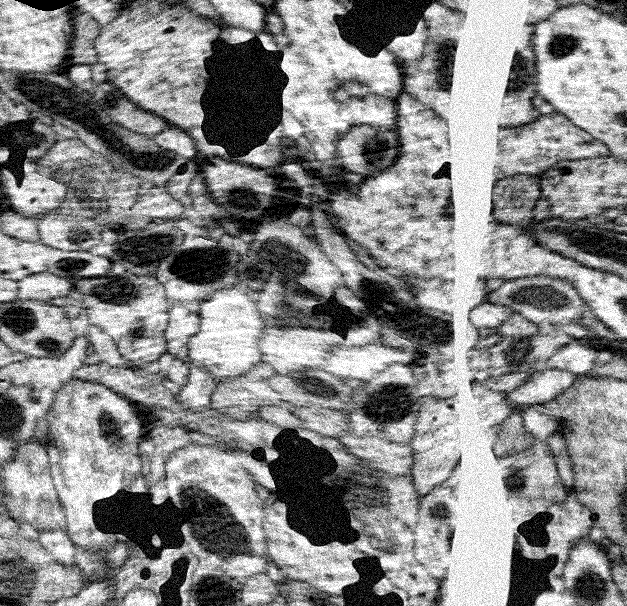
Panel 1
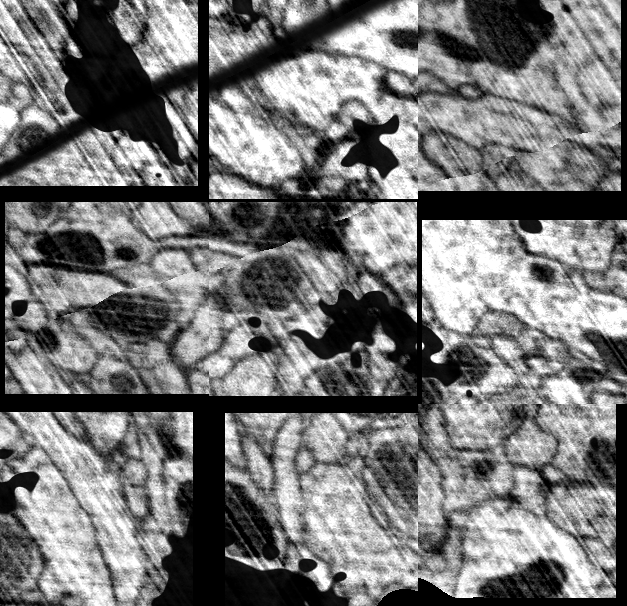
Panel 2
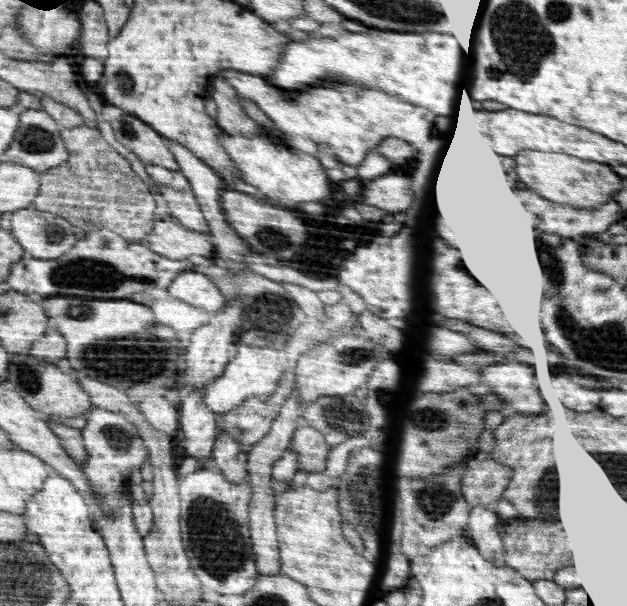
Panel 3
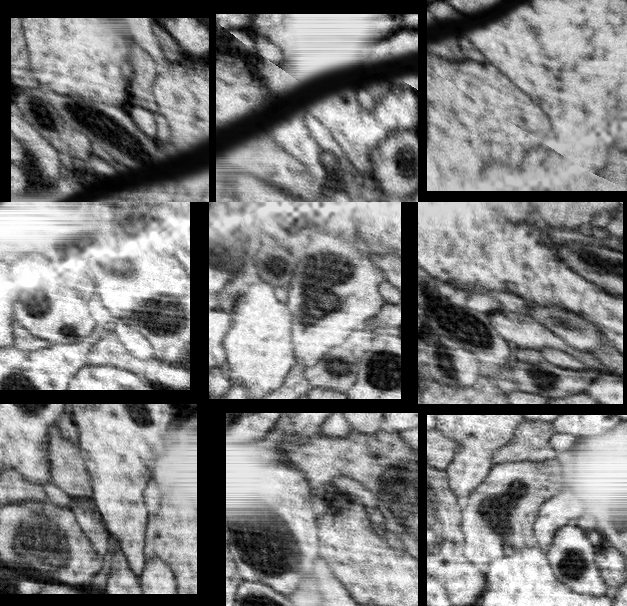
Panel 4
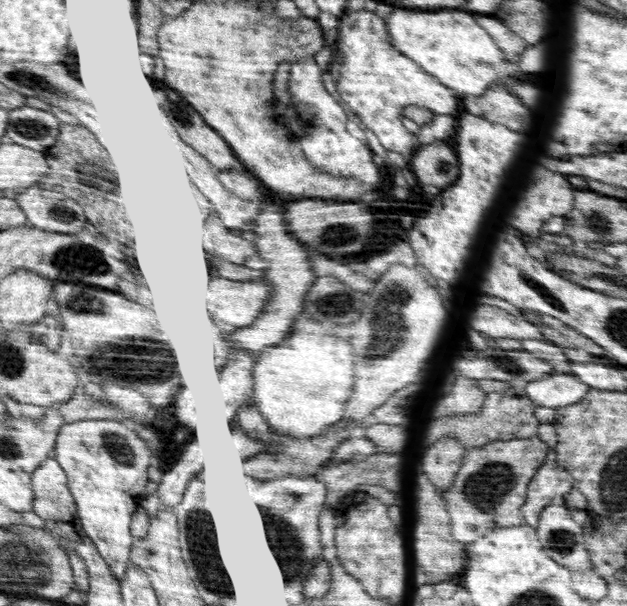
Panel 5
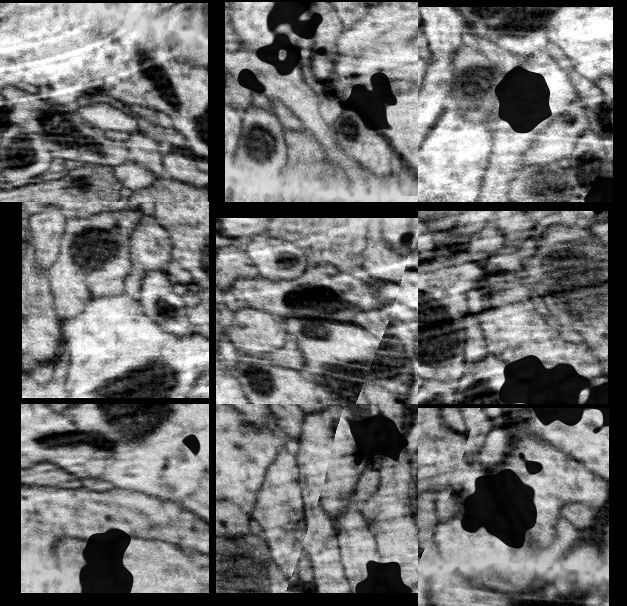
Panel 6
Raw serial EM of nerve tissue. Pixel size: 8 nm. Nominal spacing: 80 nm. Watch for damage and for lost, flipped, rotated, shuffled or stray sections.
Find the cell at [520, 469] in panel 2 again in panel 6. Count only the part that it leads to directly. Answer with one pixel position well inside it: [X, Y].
[157, 298]

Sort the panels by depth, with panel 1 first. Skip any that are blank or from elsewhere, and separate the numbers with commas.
1, 4, 5, 6, 3, 2

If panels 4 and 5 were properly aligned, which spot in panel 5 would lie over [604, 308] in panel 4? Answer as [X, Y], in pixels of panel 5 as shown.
[567, 299]

